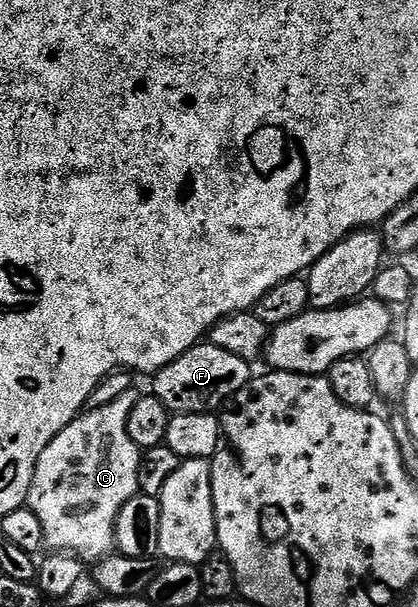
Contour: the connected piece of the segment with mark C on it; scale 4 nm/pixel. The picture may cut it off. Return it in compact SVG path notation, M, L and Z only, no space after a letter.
M133 388L122 392L118 400L106 404L97 410L81 413L63 430L38 456L38 464L34 468L34 480L28 493L27 509L42 520L44 529L44 545L49 551L75 554L86 564L96 564L116 550L116 517L118 512L135 494L140 493L140 447L130 440L126 432L126 420L130 416L130 408L141 398L139 389Z

